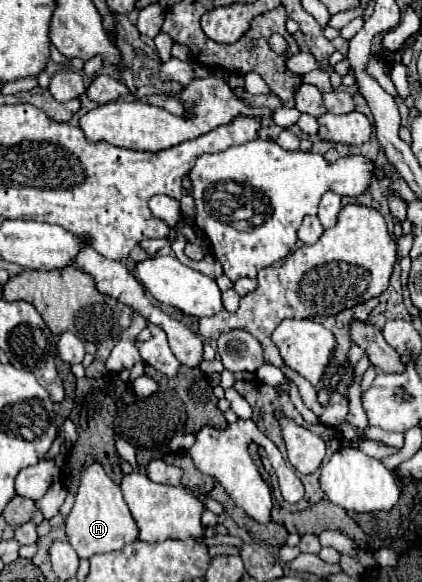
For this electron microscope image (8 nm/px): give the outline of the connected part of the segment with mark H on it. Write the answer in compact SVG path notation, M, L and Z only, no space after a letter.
M98 462L90 464L82 474L76 504L66 518L66 536L80 558L92 558L94 554L122 550L122 546L138 540L138 524L126 506L120 486L108 478Z

